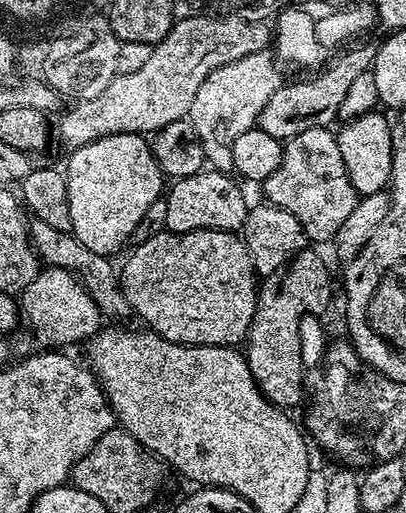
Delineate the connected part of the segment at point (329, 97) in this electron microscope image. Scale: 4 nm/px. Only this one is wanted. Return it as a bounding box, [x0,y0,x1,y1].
[259,46,377,140]

